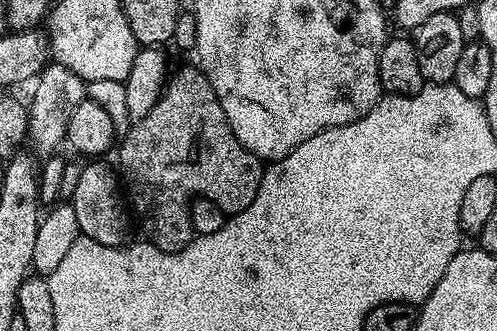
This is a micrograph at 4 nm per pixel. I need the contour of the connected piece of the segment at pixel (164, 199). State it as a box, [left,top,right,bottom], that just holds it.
[118,65,262,254]

